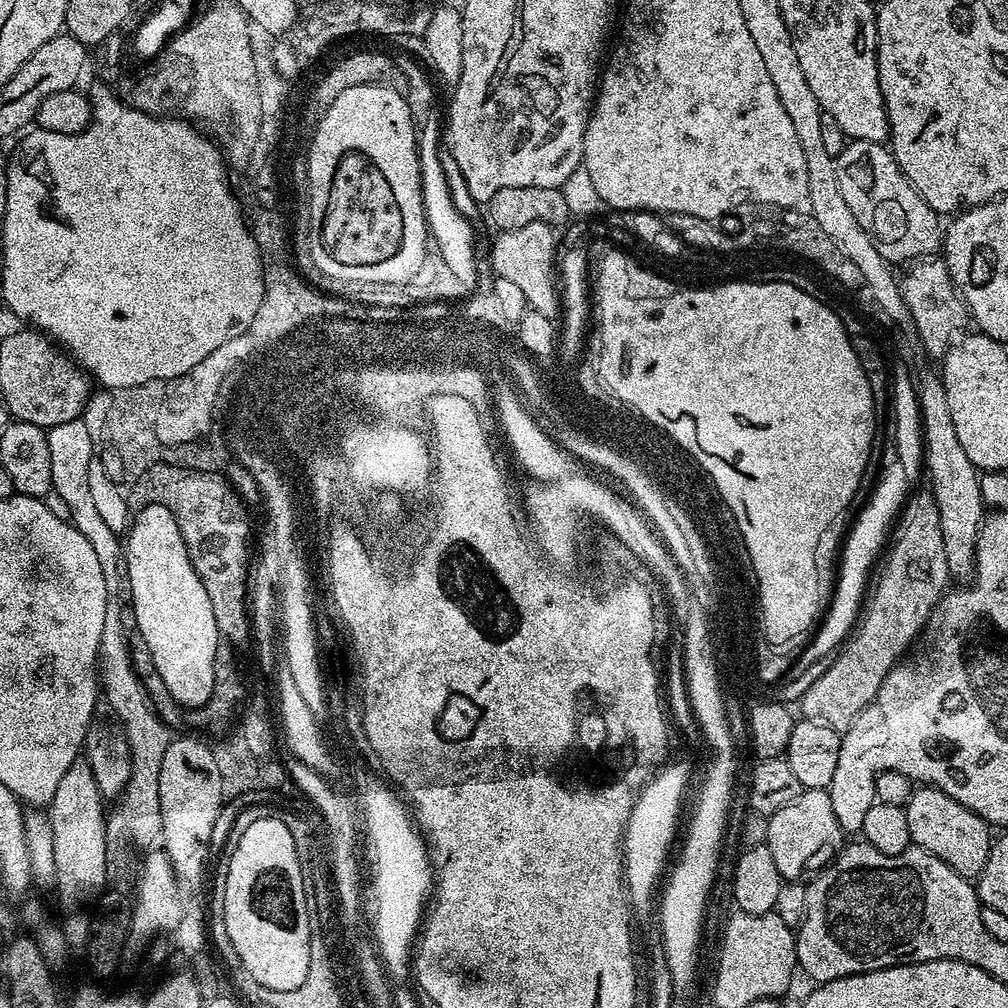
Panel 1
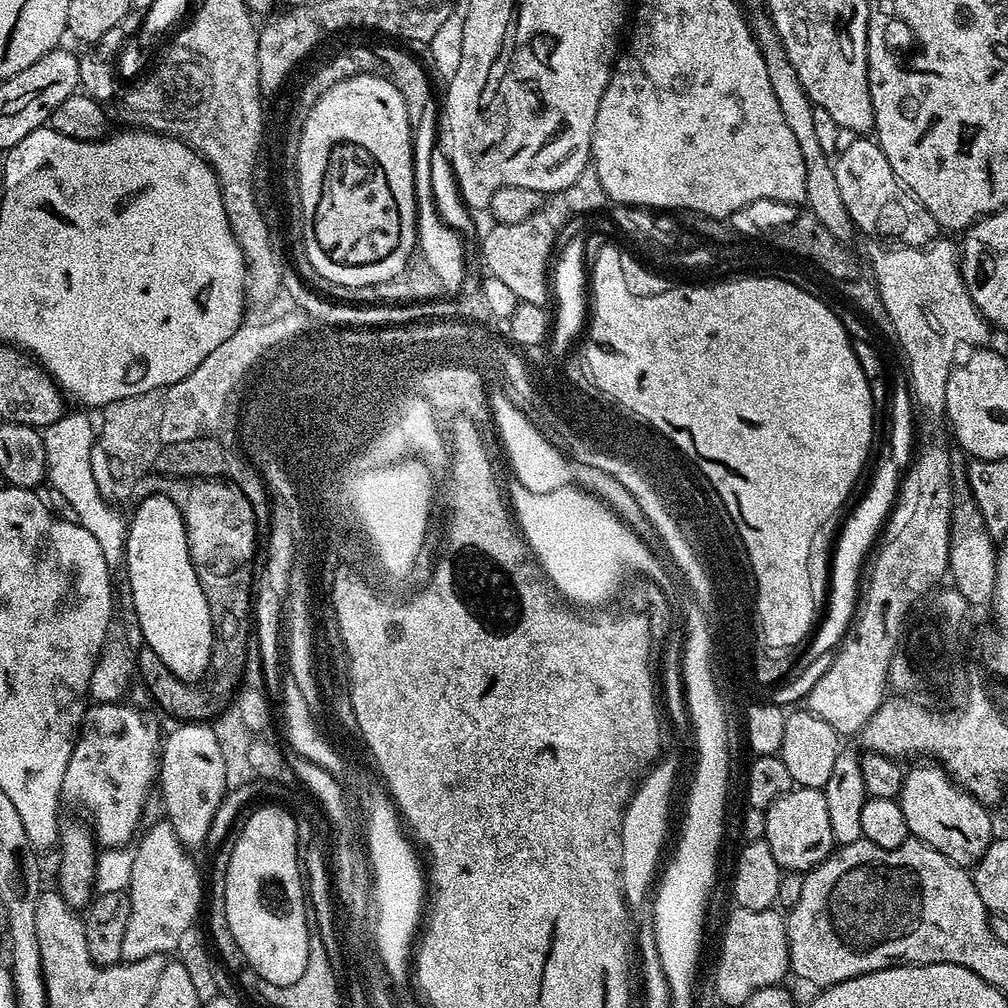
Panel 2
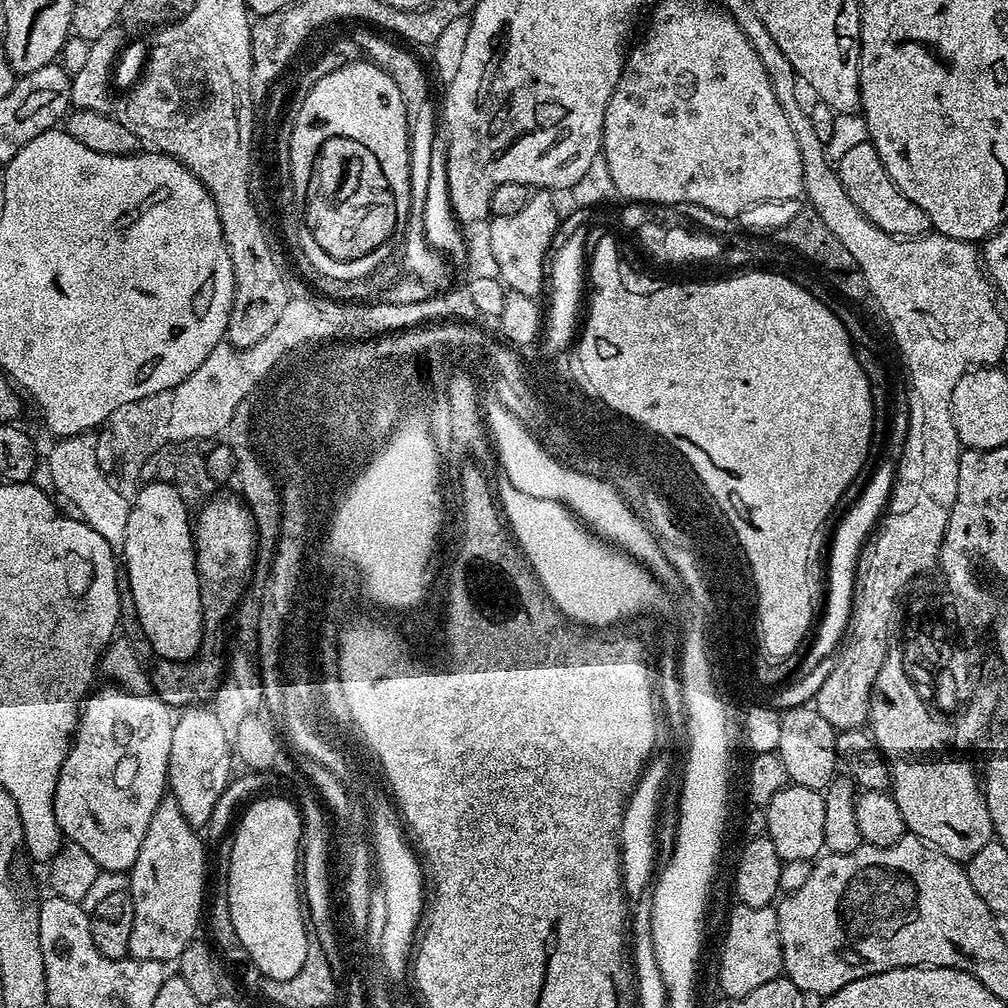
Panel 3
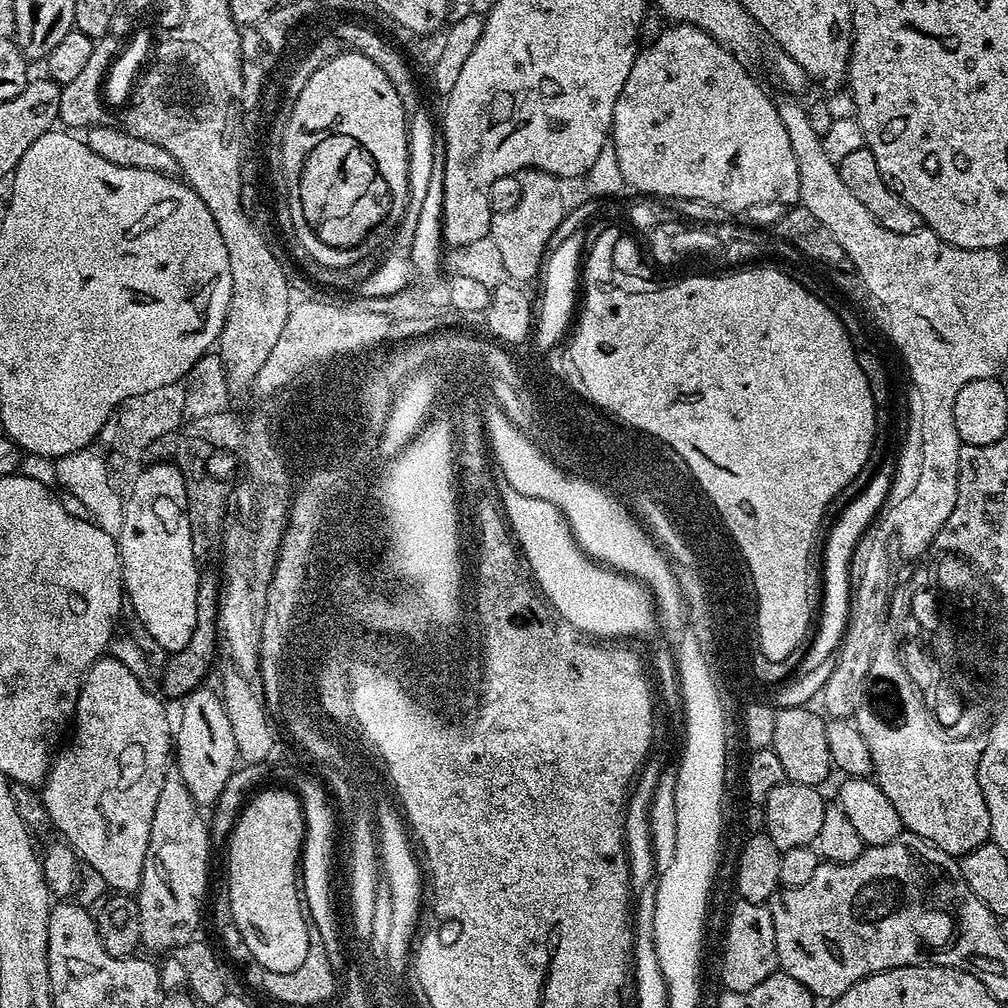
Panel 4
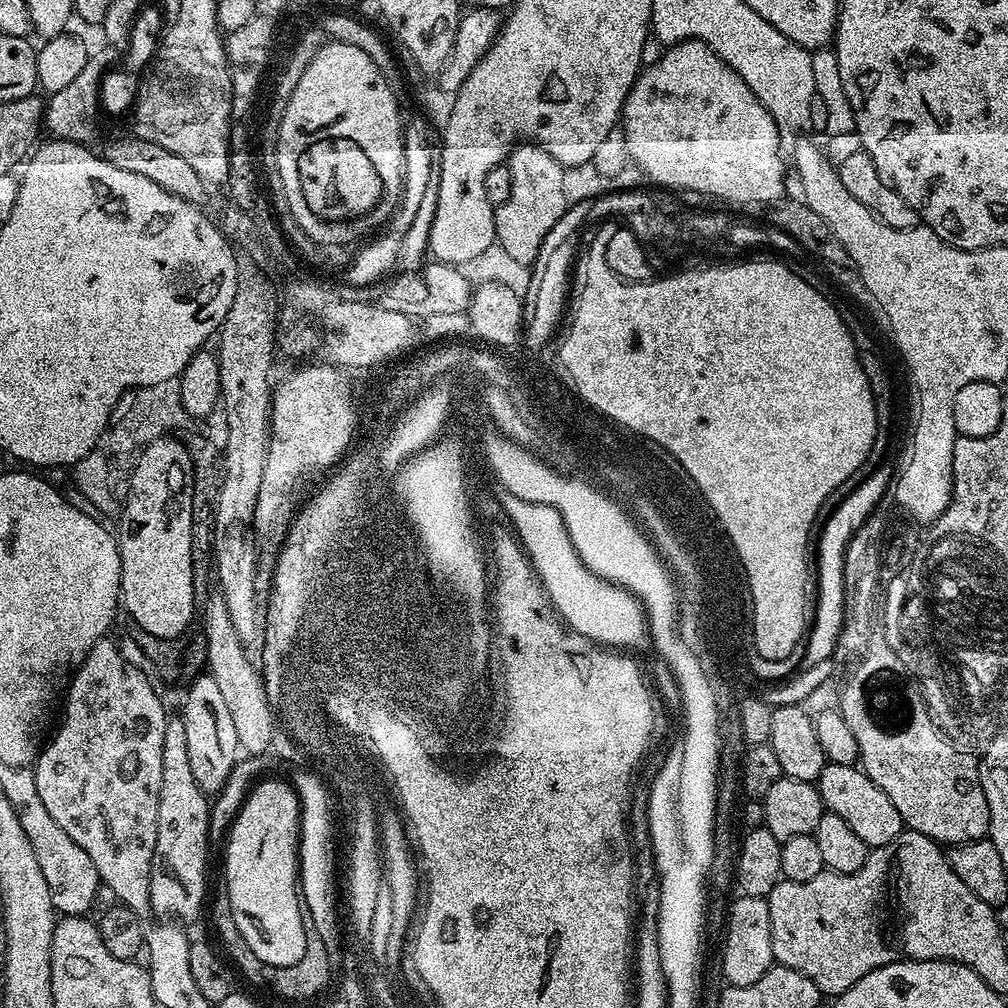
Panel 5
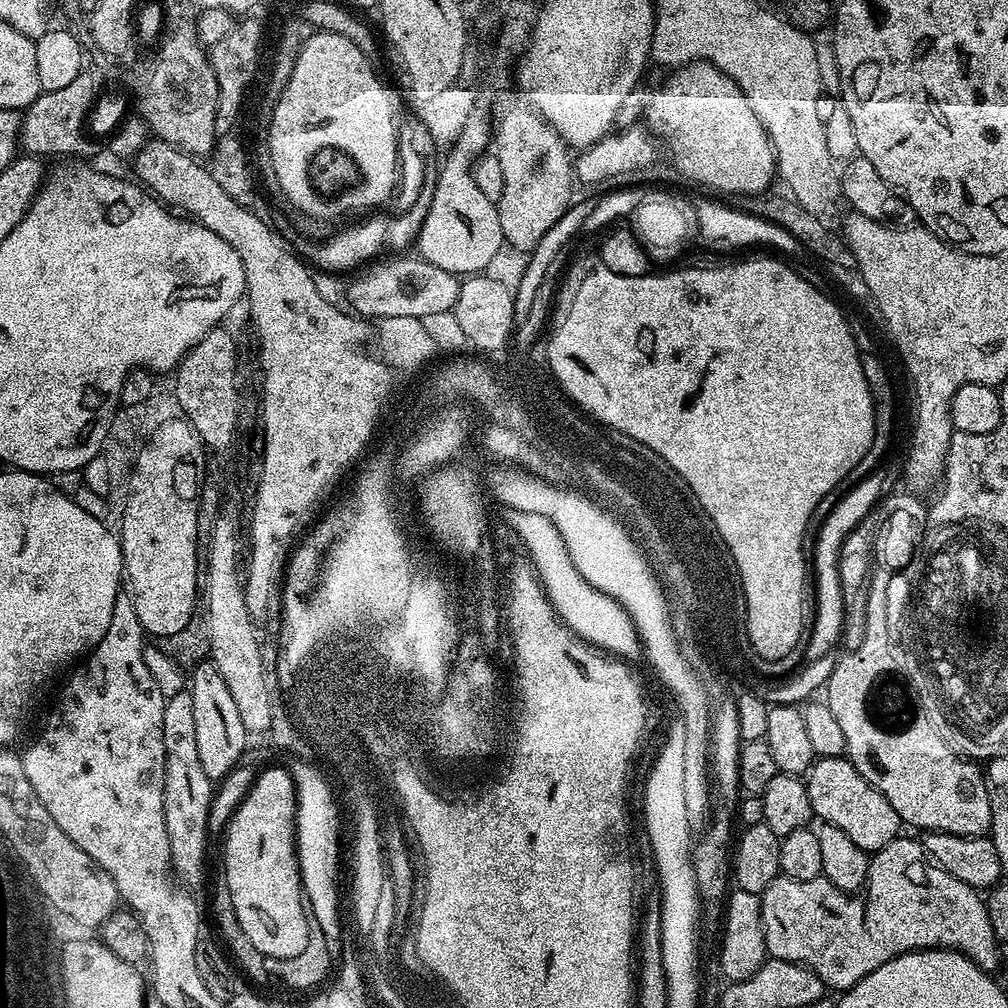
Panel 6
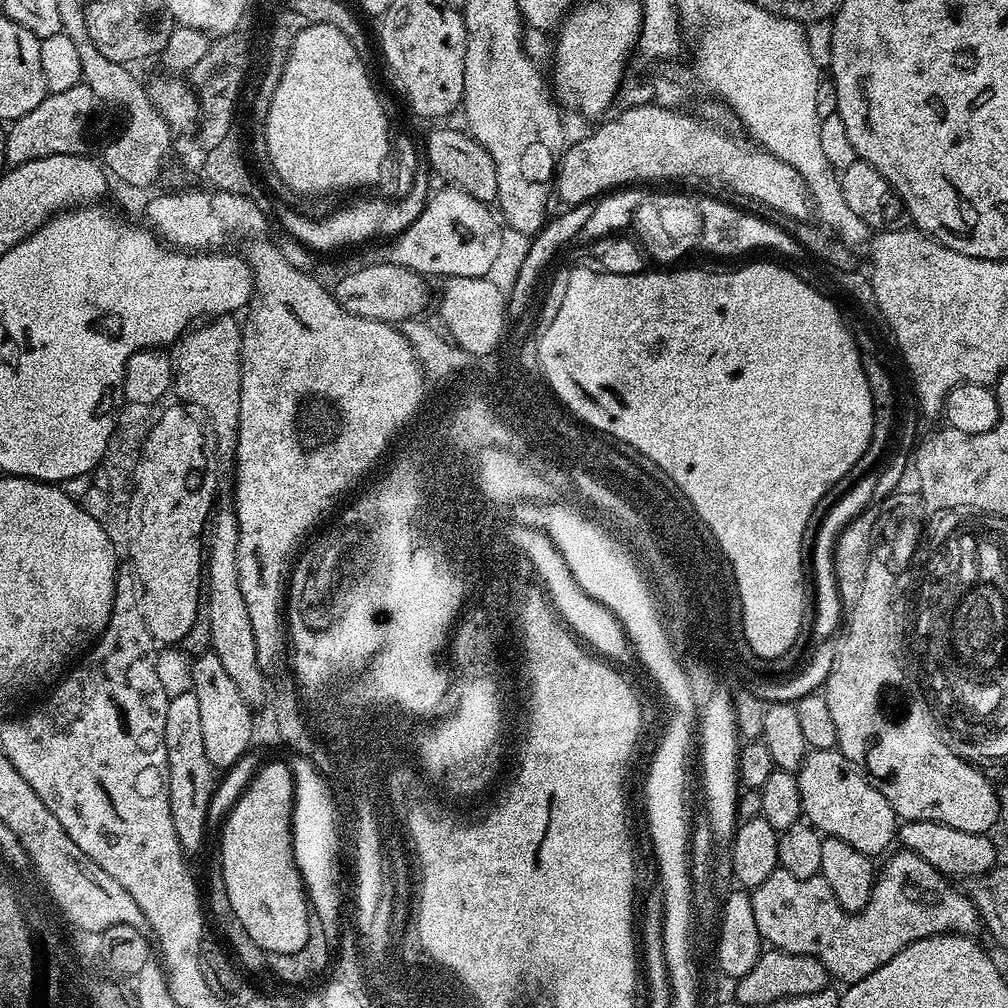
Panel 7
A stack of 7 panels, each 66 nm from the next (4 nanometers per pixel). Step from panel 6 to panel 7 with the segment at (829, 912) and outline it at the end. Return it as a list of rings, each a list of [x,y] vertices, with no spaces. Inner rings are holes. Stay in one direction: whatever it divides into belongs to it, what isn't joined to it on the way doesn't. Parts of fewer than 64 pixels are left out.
[[[907,850],[893,851],[888,858],[884,869],[876,872],[870,902],[860,912],[844,912],[834,898],[834,890],[830,890],[823,876],[803,880],[794,878],[794,874],[777,866],[770,874],[770,878],[766,878],[766,882],[762,882],[750,892],[754,922],[758,922],[761,941],[790,954],[817,956],[822,966],[826,966],[829,977],[836,979],[837,976],[838,979],[844,980],[845,985],[850,985],[866,978],[866,974],[874,974],[878,966],[890,962],[894,954],[922,938],[949,934],[975,937],[976,931],[978,933],[981,931],[980,915],[970,902],[970,898],[965,896],[955,883],[950,882],[949,877],[934,870],[930,862],[918,858],[918,854]]]

